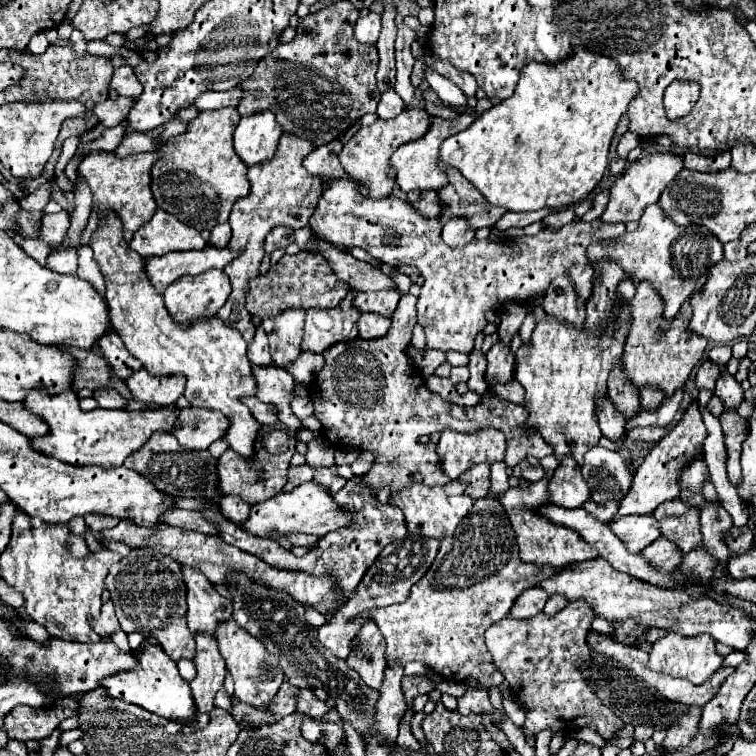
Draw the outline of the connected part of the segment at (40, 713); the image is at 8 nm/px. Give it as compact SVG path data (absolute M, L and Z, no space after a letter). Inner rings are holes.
M61 698L51 708L33 708L33 706L15 706L3 718L3 730L9 738L17 738L21 742L47 738L61 720L75 716L77 700Z

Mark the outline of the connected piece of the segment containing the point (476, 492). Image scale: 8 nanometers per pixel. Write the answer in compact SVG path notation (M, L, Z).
M481 463L472 466L468 470L465 470L465 474L461 474L459 480L467 484L467 490L465 490L467 496L471 496L475 500L483 498L483 496L487 496L487 492L489 492L491 486L490 465Z

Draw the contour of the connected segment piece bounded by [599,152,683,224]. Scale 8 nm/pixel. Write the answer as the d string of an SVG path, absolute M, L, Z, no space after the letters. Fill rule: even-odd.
M657 152L657 154L647 154L639 160L635 160L609 188L609 202L607 208L601 214L601 222L631 222L631 220L639 220L643 210L649 204L655 204L657 198L661 196L661 192L665 190L665 186L679 174L679 170L683 168L681 156L669 154L669 152Z

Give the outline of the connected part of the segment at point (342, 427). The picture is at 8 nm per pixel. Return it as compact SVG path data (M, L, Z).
M411 294L401 296L397 310L391 318L391 328L389 328L387 336L371 338L371 340L353 338L353 340L337 342L329 350L323 352L325 364L323 364L323 368L315 380L317 388L313 394L313 406L315 406L313 416L321 422L323 434L331 444L340 445L343 442L343 448L369 450L375 456L371 470L367 474L359 476L361 478L359 484L369 488L371 494L377 494L385 486L389 486L391 494L395 494L395 492L409 488L417 482L423 482L425 486L447 484L445 474L441 474L441 470L437 468L435 446L419 444L421 436L433 434L437 430L445 430L445 428L457 428L461 432L475 432L475 430L483 430L485 426L499 428L509 442L504 458L504 462L509 468L517 466L519 460L523 460L523 458L541 460L543 456L551 454L549 444L545 444L545 440L539 434L533 434L533 438L525 438L525 426L523 426L525 424L525 408L521 404L513 404L509 400L497 398L497 394L493 394L493 392L485 392L477 406L459 406L459 404L443 402L439 394L433 394L431 390L425 388L423 376L417 372L417 368L411 366L411 362L407 358L407 346L411 342L413 328L417 324L415 304L417 304L415 296L411 296Z

